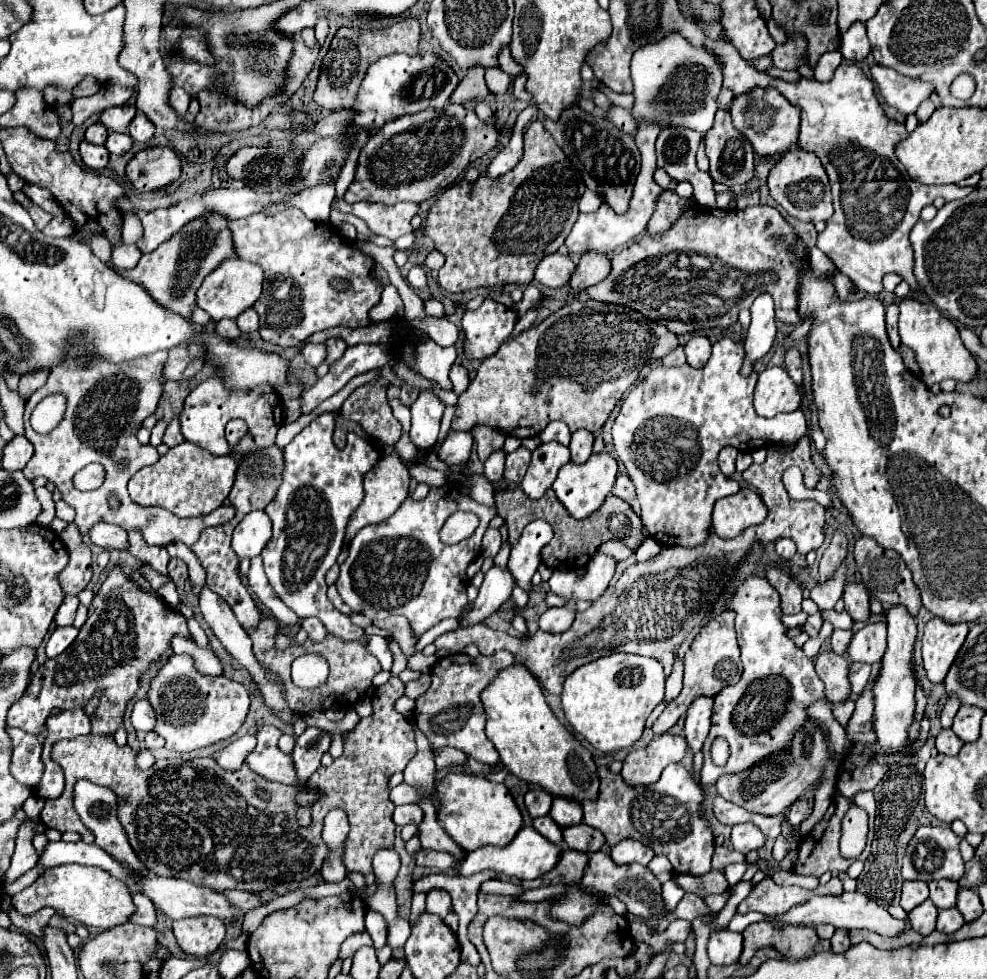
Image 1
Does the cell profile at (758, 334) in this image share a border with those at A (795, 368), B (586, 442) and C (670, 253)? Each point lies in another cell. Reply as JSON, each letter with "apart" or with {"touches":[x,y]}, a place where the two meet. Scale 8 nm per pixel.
{"A":"apart","B":"apart","C":{"touches":[772,301]}}

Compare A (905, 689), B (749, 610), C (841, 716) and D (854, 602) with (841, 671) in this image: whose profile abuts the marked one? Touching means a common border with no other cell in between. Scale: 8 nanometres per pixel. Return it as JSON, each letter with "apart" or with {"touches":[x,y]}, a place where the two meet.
{"A":"apart","B":{"touches":[821,682]},"C":{"touches":[843,701]},"D":"apart"}

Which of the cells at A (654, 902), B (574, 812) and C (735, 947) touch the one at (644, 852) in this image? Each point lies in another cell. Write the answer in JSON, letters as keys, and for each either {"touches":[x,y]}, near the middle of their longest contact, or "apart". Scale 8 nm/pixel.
{"A":{"touches":[624,864]},"B":"apart","C":"apart"}

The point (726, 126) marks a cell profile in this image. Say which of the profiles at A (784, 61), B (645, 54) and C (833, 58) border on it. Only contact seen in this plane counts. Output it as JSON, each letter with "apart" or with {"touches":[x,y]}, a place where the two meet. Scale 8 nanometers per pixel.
{"A":"apart","B":{"touches":[713,121]},"C":"apart"}

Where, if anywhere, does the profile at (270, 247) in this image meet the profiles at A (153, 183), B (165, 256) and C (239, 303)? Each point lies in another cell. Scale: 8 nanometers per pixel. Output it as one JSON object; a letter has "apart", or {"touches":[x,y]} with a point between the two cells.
{"A":"apart","B":{"touches":[231,238]},"C":{"touches":[262,286]}}

